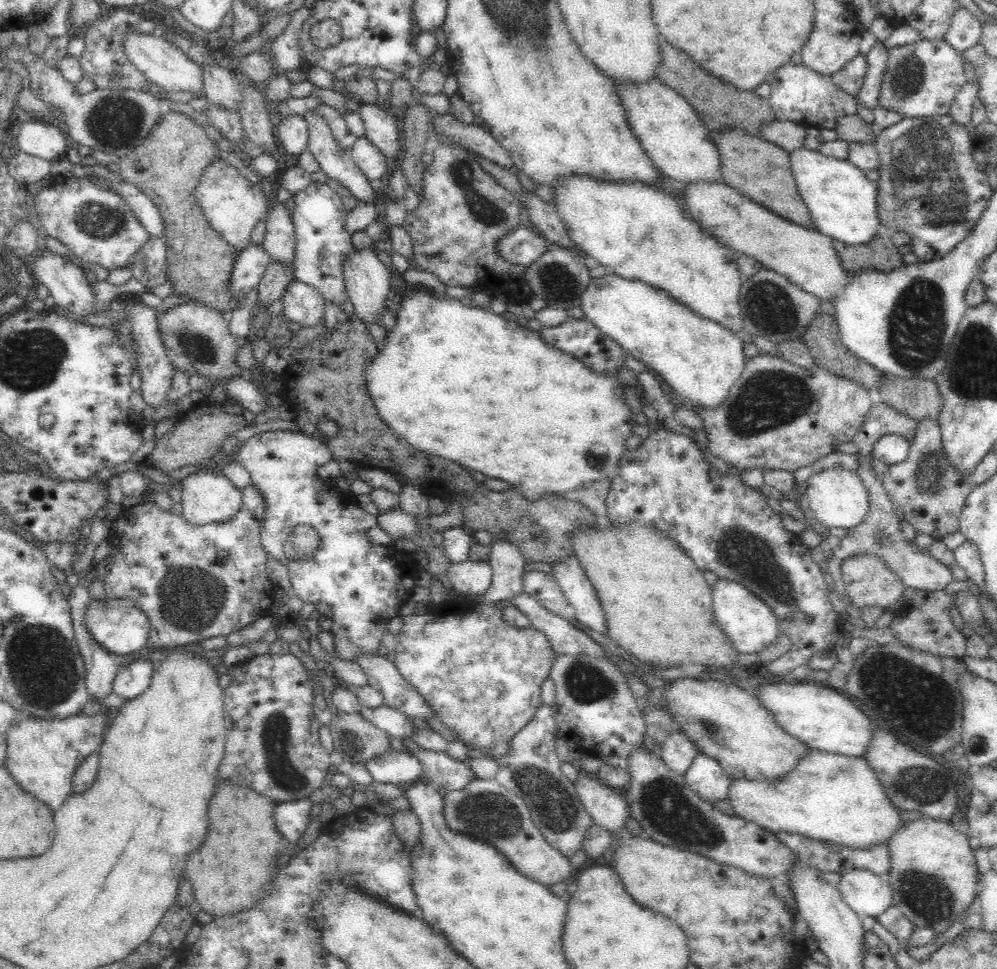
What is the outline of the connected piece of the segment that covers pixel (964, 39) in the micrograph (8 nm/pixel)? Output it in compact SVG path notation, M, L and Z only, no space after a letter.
M958 3L950 20L950 28L942 34L942 39L961 52L979 42L980 24L981 21Z

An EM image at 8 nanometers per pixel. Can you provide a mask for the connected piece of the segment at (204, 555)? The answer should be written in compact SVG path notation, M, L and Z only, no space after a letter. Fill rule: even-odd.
M254 484L246 486L241 489L243 494L243 503L241 509L230 520L226 522L210 523L202 526L194 526L190 524L183 515L177 515L169 510L160 509L152 501L146 503L140 503L137 506L123 507L118 515L112 521L112 527L110 528L108 540L111 547L114 547L115 552L112 554L114 564L105 576L105 582L103 584L105 594L107 598L124 599L124 601L134 601L138 605L138 609L146 613L150 623L150 630L148 636L148 644L152 647L159 649L160 647L174 649L179 646L190 647L194 646L202 640L208 640L208 638L214 638L214 636L226 636L231 632L236 632L244 626L248 626L251 622L258 620L269 614L271 603L274 602L274 585L273 581L269 580L266 574L266 562L270 557L261 545L261 525L265 518L265 500L262 493L255 487Z

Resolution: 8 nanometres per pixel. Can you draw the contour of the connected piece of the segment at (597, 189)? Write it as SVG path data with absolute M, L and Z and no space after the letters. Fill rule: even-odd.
M572 175L569 179L564 179L559 182L559 185L555 188L555 198L553 204L570 235L570 239L576 243L578 250L582 249L585 256L590 256L597 260L600 265L608 268L608 273L620 276L623 280L634 280L648 284L650 287L657 288L659 292L671 297L671 300L686 306L692 314L698 314L701 318L712 320L718 323L723 328L728 328L734 333L739 333L744 330L744 317L742 317L741 302L740 302L740 290L744 279L741 277L741 273L737 266L738 252L732 248L724 246L715 237L705 233L701 226L694 220L686 217L686 213L682 211L676 199L672 198L670 194L667 194L664 190L654 187L654 185L646 185L644 183L606 183L606 181L598 181L596 179L590 179L590 177L584 175Z

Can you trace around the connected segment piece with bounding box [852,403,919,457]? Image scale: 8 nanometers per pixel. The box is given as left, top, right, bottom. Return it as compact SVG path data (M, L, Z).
M881 403L871 407L852 441L858 447L859 453L868 457L872 454L874 443L882 436L900 434L912 440L918 425L918 421Z

